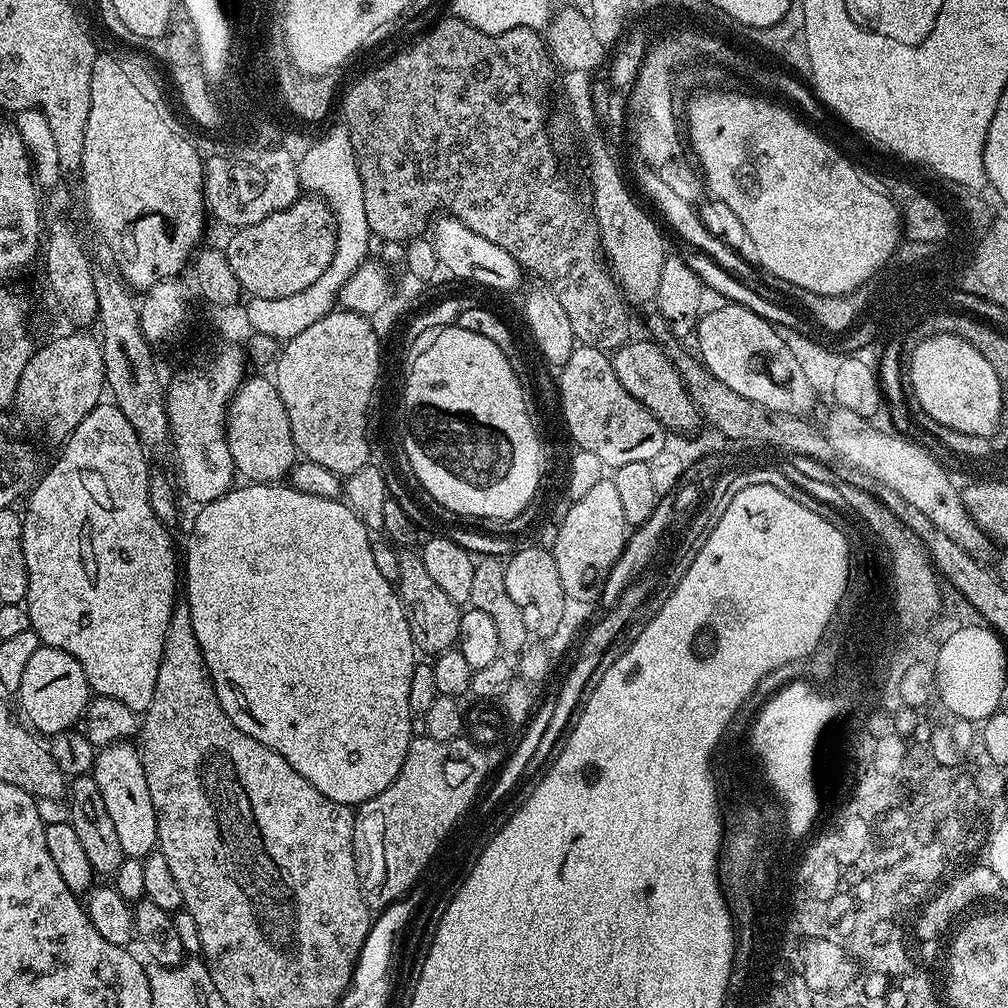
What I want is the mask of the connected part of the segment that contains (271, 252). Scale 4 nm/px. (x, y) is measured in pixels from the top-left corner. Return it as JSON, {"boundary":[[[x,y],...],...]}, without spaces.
{"boundary":[[[315,194],[301,195],[286,210],[278,210],[270,214],[270,218],[262,218],[262,222],[254,222],[245,228],[237,228],[228,240],[226,255],[230,262],[230,270],[234,270],[234,278],[238,278],[241,289],[249,297],[258,298],[290,298],[290,294],[298,294],[306,290],[306,286],[314,286],[318,278],[330,266],[336,253],[336,219],[326,201]]]}

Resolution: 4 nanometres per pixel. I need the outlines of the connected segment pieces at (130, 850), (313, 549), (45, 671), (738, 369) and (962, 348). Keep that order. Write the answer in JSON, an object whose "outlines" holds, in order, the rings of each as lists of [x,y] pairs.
{"outlines":[[[[121,742],[99,749],[90,774],[98,782],[98,790],[102,790],[106,811],[114,821],[114,831],[118,833],[118,842],[122,842],[125,857],[149,856],[157,847],[156,811],[154,802],[150,802],[150,786],[146,786],[139,747],[132,742]]],[[[244,482],[241,485],[241,488],[240,485],[233,487],[232,491],[227,492],[225,496],[220,496],[217,500],[210,501],[209,504],[203,505],[197,511],[200,513],[197,514],[196,521],[192,524],[192,533],[188,536],[188,557],[185,560],[183,557],[182,560],[182,584],[183,587],[184,584],[188,587],[186,603],[190,606],[190,618],[194,622],[194,638],[198,638],[198,646],[202,650],[204,665],[208,667],[208,676],[216,687],[216,697],[222,706],[222,710],[228,715],[230,722],[234,722],[234,726],[238,726],[238,730],[250,734],[250,738],[254,738],[258,742],[270,746],[278,754],[282,754],[282,758],[286,758],[286,762],[290,762],[290,766],[294,766],[294,770],[298,770],[298,774],[302,774],[302,778],[306,778],[306,782],[310,782],[319,792],[326,794],[326,798],[349,806],[362,805],[368,799],[381,794],[382,790],[386,790],[394,782],[399,770],[402,768],[402,764],[406,761],[407,748],[414,737],[414,731],[412,731],[414,717],[410,710],[410,678],[414,675],[414,666],[418,663],[418,649],[411,638],[410,628],[406,622],[406,615],[403,614],[403,606],[399,594],[394,587],[393,581],[382,578],[382,573],[378,571],[378,566],[374,562],[374,554],[372,553],[373,537],[370,535],[368,528],[355,516],[343,499],[331,500],[318,494],[302,494],[302,490],[294,490],[284,482],[273,482],[270,484]]],[[[41,647],[34,650],[26,670],[22,673],[22,686],[18,693],[20,708],[28,715],[27,723],[37,733],[66,732],[81,719],[90,699],[88,679],[82,666],[70,654],[57,648]]],[[[724,302],[721,305],[721,308],[706,313],[696,324],[696,344],[700,347],[700,352],[698,351],[700,363],[708,367],[710,374],[714,374],[714,378],[718,378],[722,386],[730,386],[734,394],[742,394],[742,398],[750,398],[750,402],[761,404],[769,412],[781,412],[791,416],[808,414],[816,404],[818,393],[806,380],[806,375],[802,374],[802,369],[792,356],[781,329],[741,304]]],[[[927,335],[916,345],[912,360],[910,356],[906,364],[906,380],[926,414],[962,434],[991,436],[999,426],[1002,405],[1000,383],[993,368],[984,364],[982,356],[976,356],[978,350],[970,342],[957,336]]]]}

